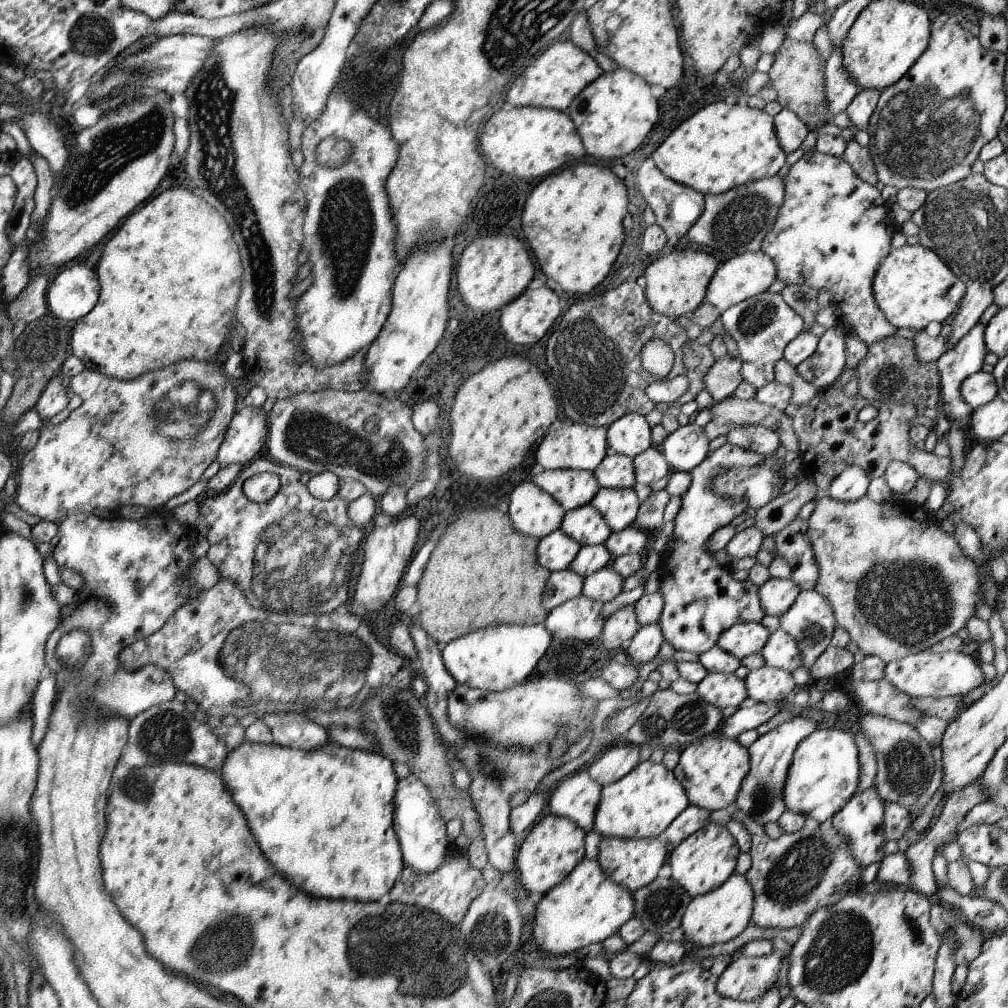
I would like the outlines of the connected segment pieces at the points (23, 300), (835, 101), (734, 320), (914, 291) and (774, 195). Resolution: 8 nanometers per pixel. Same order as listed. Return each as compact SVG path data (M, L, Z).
M45 274L33 275L24 291L8 306L8 318L13 324L19 320L30 323L49 313L46 299L48 284Z
M834 45L832 55L825 62L825 98L830 114L846 111L850 102L861 92L843 64L843 55Z
M764 292L748 298L721 314L722 326L738 345L743 362L774 365L783 359L786 346L805 331L804 320L792 309L779 293Z
M918 244L892 249L882 260L873 279L872 293L887 322L898 328L925 330L932 321L943 323L955 314L966 286L938 257L936 252Z
M777 175L732 188L723 194L708 194L705 196L704 211L687 233L688 238L700 246L724 250L722 254L728 254L728 258L747 250L759 252L762 242L775 228L784 198L785 180Z

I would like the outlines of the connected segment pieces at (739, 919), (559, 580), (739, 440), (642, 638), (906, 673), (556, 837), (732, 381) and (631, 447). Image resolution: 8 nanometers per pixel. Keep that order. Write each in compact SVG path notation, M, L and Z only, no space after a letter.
M733 873L719 888L694 897L687 905L681 927L684 943L690 949L711 947L734 940L744 932L753 914L754 892L744 875Z
M569 568L558 572L551 571L542 593L542 606L549 613L567 600L582 595L583 584L584 578Z
M741 425L729 431L728 443L762 456L775 454L781 443L778 434L761 425Z
M657 622L641 626L631 638L630 646L624 652L630 655L634 664L642 666L657 657L664 641L662 628Z
M930 649L890 662L885 666L885 680L909 698L964 697L972 689L985 683L980 664L960 650L934 653Z
M549 814L544 817L538 824L532 826L530 834L517 850L517 882L520 882L528 892L543 895L549 892L585 858L584 837L586 834L584 828L566 816Z
M723 357L708 370L705 377L705 390L712 395L716 403L731 398L743 382L740 358Z
M628 413L607 427L608 446L611 452L634 458L648 447L654 446L651 428L644 415Z

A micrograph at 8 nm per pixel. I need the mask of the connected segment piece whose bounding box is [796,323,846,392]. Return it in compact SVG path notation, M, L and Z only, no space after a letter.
M841 323L826 330L816 352L796 367L797 374L821 392L834 385L845 370L845 334Z

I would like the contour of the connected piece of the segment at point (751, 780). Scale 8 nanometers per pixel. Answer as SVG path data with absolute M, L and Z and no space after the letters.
M798 715L780 724L775 730L760 735L756 742L747 749L750 769L742 782L733 808L739 809L743 814L751 817L754 823L762 826L769 822L777 822L787 810L783 800L783 791L794 752L807 737L810 737L812 732L815 732L816 728L817 723L812 718Z

